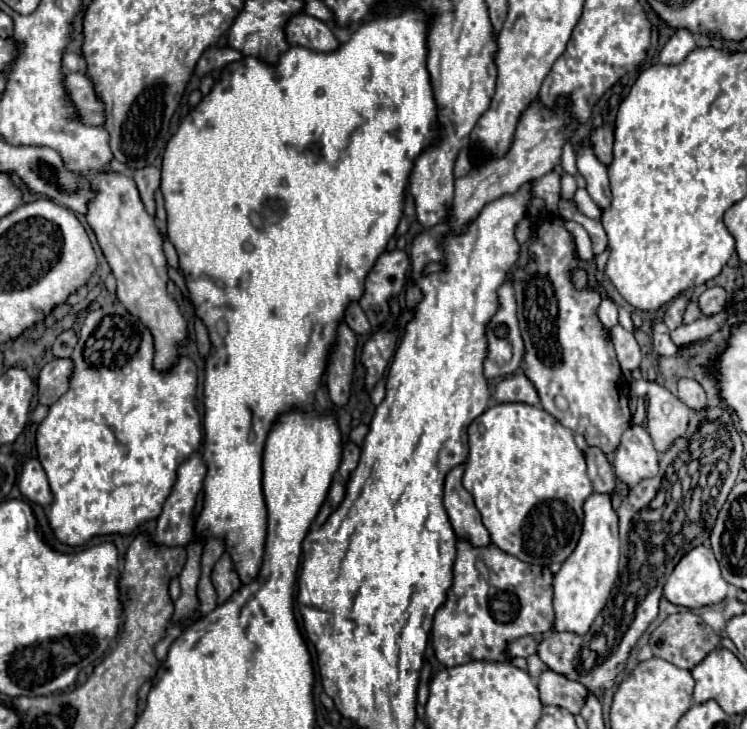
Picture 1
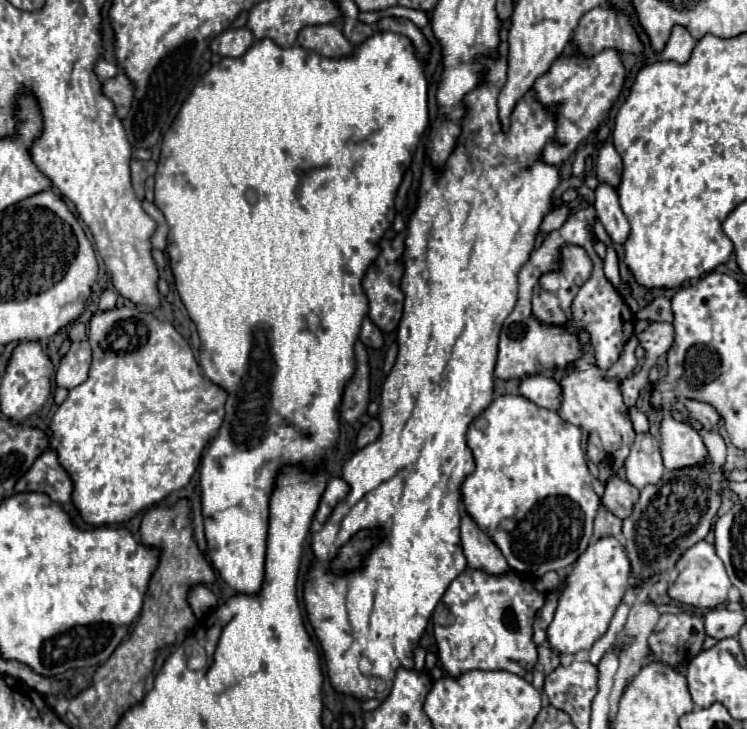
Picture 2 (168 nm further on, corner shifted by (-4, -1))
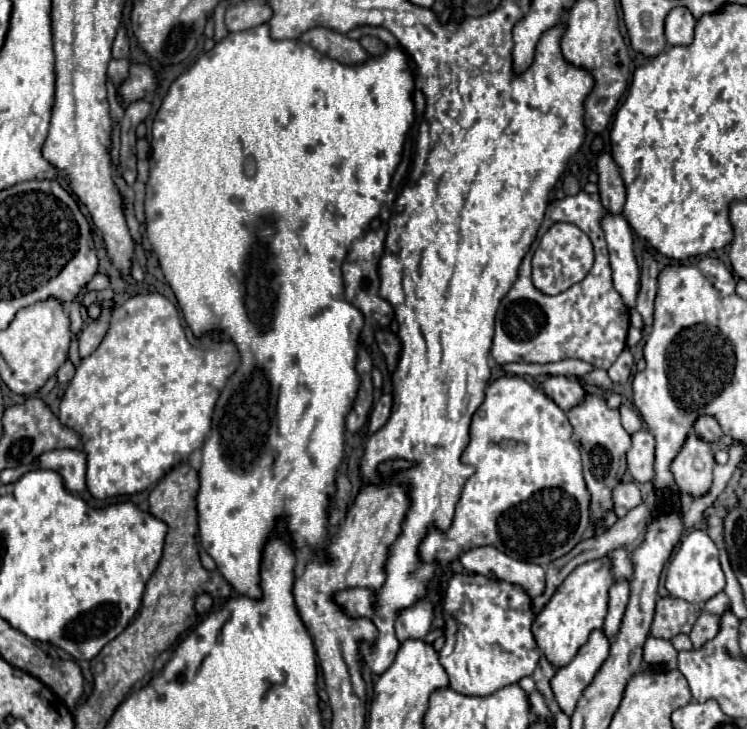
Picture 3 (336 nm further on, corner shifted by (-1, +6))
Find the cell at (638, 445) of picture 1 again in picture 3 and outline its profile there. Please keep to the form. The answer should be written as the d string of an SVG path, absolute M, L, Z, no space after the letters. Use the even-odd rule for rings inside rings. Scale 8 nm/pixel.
M637 431L631 435L633 443L627 451L627 465L635 481L647 483L653 479L653 459L655 459L655 439L649 431Z

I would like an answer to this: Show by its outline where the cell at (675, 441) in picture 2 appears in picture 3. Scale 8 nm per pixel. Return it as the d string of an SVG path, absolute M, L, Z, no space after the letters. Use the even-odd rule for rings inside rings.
M689 435L683 449L671 463L671 473L683 493L703 497L711 489L713 467L715 459L713 453L709 453L709 445L699 435Z

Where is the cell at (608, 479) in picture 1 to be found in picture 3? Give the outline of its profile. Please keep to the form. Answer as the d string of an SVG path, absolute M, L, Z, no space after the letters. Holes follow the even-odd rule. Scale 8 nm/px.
M619 483L613 489L613 503L615 503L615 515L625 517L627 511L637 507L641 503L641 491L635 483Z

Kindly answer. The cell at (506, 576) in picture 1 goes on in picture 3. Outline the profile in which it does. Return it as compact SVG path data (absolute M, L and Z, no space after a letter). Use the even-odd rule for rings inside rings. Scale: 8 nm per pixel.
M453 575L445 587L443 615L447 627L445 627L445 645L439 652L439 660L449 675L451 681L449 687L453 691L463 695L487 697L505 685L519 683L519 679L533 675L541 653L537 651L537 643L531 633L533 623L531 597L521 587L497 579L487 579L483 575Z

